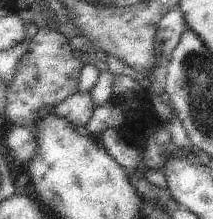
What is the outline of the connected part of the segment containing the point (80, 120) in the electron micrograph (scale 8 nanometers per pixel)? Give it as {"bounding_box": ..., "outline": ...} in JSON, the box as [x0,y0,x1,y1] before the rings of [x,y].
{"bounding_box":[53,91,97,131],"outline":[[[79,91],[68,97],[63,103],[60,103],[60,106],[55,108],[53,114],[67,118],[76,127],[84,131],[84,126],[88,126],[88,122],[92,120],[96,107],[97,104],[92,93]]]}

